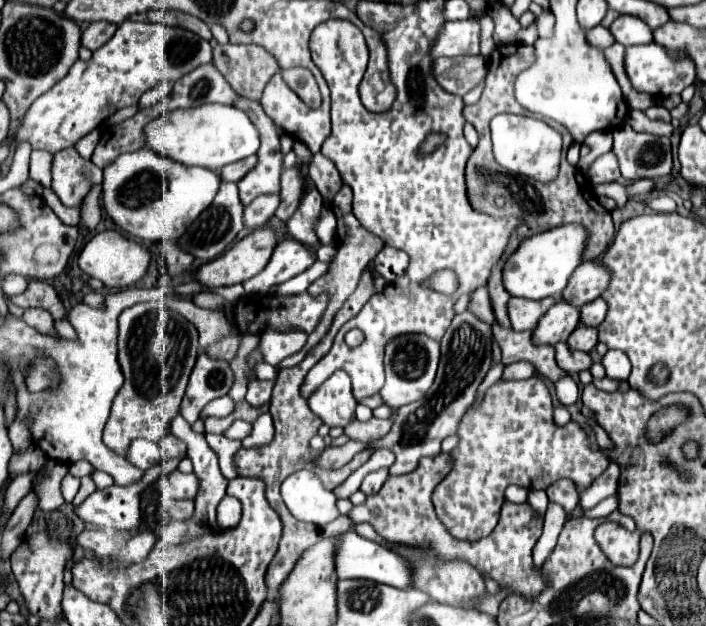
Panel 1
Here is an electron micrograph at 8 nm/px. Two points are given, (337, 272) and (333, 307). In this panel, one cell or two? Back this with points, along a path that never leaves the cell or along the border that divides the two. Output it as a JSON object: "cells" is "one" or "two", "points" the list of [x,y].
{"cells":"one","points":[[340,294]]}

